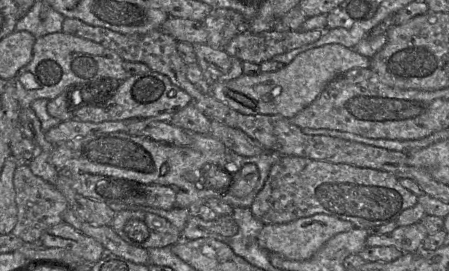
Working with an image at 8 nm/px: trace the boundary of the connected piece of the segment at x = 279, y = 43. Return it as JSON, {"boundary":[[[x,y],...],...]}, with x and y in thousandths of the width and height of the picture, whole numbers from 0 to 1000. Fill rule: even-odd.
{"boundary":[[[546,100],[503,170],[501,188],[539,229],[581,236],[615,203],[704,155],[719,111],[684,118],[615,114],[561,122]]]}

